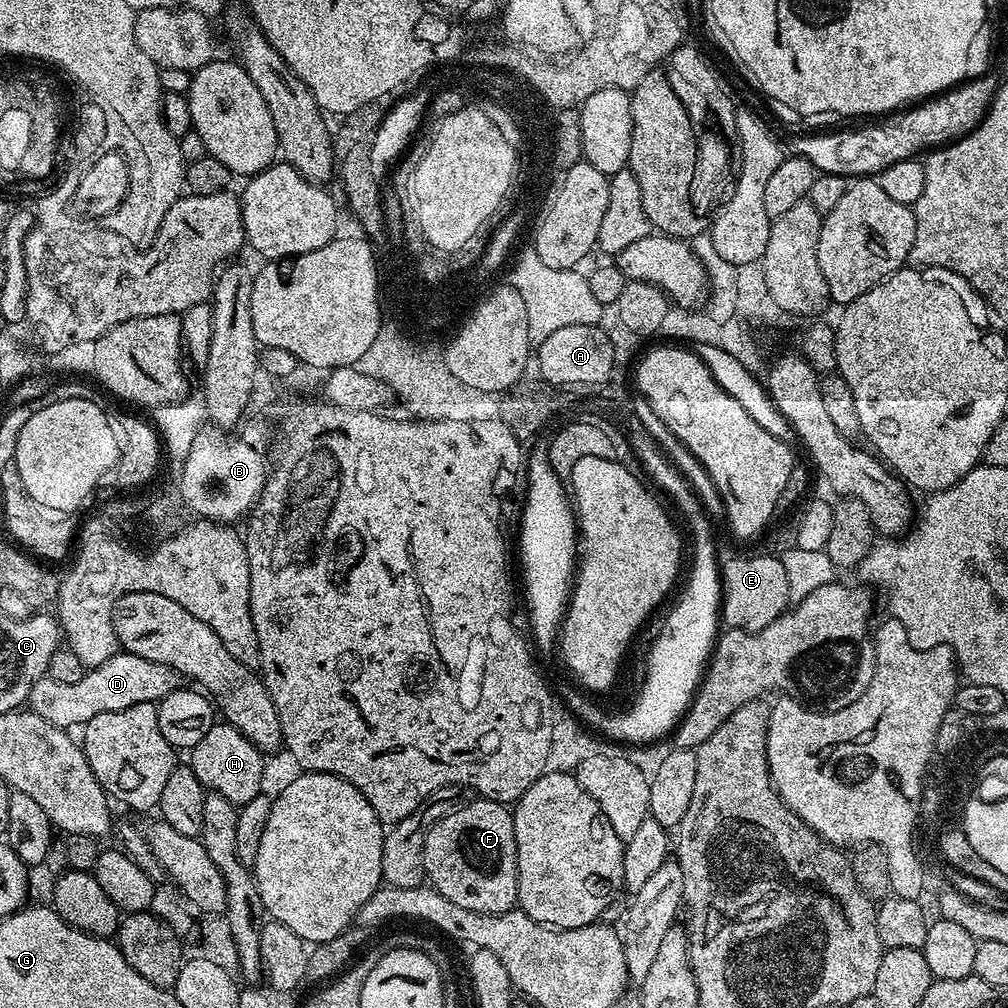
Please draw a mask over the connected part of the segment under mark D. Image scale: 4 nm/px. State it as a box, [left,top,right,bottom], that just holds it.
[27,652,181,730]

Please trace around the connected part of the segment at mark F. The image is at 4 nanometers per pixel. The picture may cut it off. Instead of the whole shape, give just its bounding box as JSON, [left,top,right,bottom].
[424,798,517,912]

